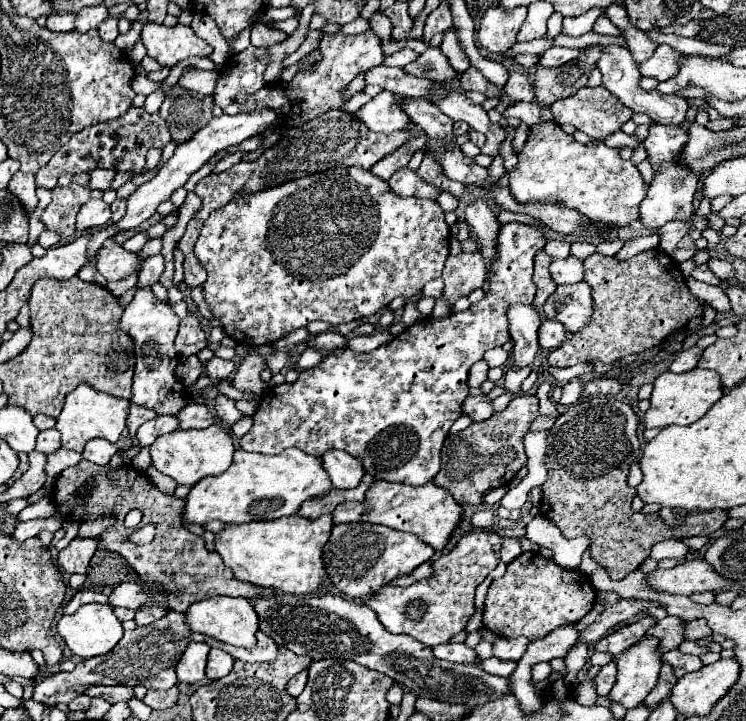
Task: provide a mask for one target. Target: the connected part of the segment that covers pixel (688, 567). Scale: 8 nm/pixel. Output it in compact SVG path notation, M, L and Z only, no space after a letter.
M688 559L668 571L656 569L652 575L648 575L648 583L656 591L670 595L692 595L724 589L730 581L722 579L714 569L710 569L704 559Z

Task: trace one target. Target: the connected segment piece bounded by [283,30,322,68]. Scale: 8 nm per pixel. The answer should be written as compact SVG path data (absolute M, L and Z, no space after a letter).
M312 30L301 46L283 61L284 68L298 63L303 57L318 49L320 38L322 33L319 30Z

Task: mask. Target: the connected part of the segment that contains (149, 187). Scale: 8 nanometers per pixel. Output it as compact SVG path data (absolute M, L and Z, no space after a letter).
M258 109L258 111L248 111L248 113L238 113L238 115L222 115L222 117L214 117L204 129L200 129L190 141L182 143L176 147L174 155L166 161L166 165L156 173L154 179L150 179L148 183L140 185L130 197L128 197L128 211L126 215L116 223L120 229L132 229L132 227L138 227L142 221L146 221L154 211L156 207L170 199L172 191L182 187L188 177L198 171L212 155L216 155L218 151L230 147L230 145L238 145L242 143L244 139L252 137L252 135L258 135L258 133L264 133L266 129L274 129L276 125L280 123L280 113L272 111L272 109Z

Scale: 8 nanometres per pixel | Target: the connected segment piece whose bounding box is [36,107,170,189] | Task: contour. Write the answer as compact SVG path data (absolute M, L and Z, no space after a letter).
M130 107L122 117L106 123L96 123L80 133L74 133L72 139L58 149L58 153L48 161L38 173L36 173L36 185L44 189L54 189L58 183L58 177L62 173L80 175L96 167L104 169L118 169L118 171L146 171L146 153L152 147L164 149L170 141L170 133L166 127L166 121L156 113L150 115L144 111L144 107Z

